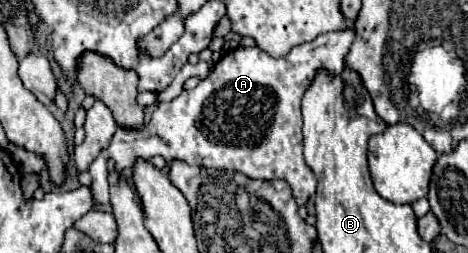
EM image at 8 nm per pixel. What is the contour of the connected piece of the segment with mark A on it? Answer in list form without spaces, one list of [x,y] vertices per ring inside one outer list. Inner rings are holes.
[[[353,25],[345,31],[331,31],[315,37],[315,41],[297,45],[291,49],[285,57],[271,57],[263,53],[257,45],[255,47],[237,47],[223,55],[209,75],[199,81],[199,85],[191,91],[183,91],[177,99],[169,103],[159,103],[157,109],[151,115],[151,121],[143,125],[141,129],[129,129],[129,127],[117,127],[109,147],[105,147],[99,157],[89,165],[89,173],[93,177],[91,181],[91,195],[95,203],[109,203],[109,169],[107,163],[113,161],[115,169],[131,167],[137,157],[151,159],[155,155],[165,157],[167,161],[185,161],[189,165],[201,165],[209,169],[223,169],[223,171],[239,171],[249,179],[285,179],[299,205],[309,201],[309,197],[317,189],[315,173],[311,173],[309,165],[303,161],[303,135],[301,135],[301,99],[303,93],[311,87],[311,81],[315,77],[315,71],[327,69],[329,73],[341,73],[343,71],[343,59],[355,39]],[[119,139],[125,143],[129,153],[119,153]]]

